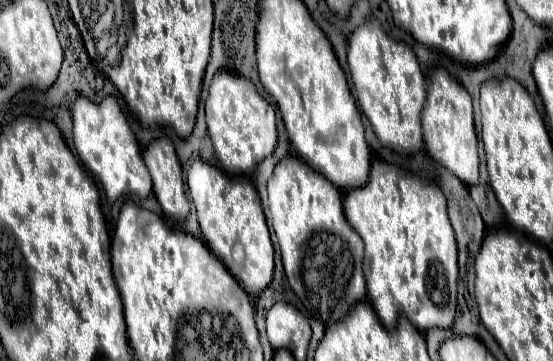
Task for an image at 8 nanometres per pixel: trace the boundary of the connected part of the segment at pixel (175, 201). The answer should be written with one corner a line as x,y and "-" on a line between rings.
161,137
153,141
143,151
143,161
151,173
153,191
161,203
163,213
177,221
185,221
189,215
189,201
185,197
181,165
171,139

